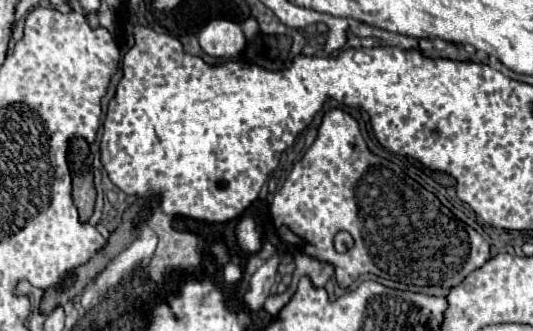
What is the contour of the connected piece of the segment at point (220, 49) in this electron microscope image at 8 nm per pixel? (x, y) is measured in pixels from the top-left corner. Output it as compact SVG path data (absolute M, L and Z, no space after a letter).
M213 19L199 31L199 45L213 57L237 57L245 47L245 33L235 21Z

